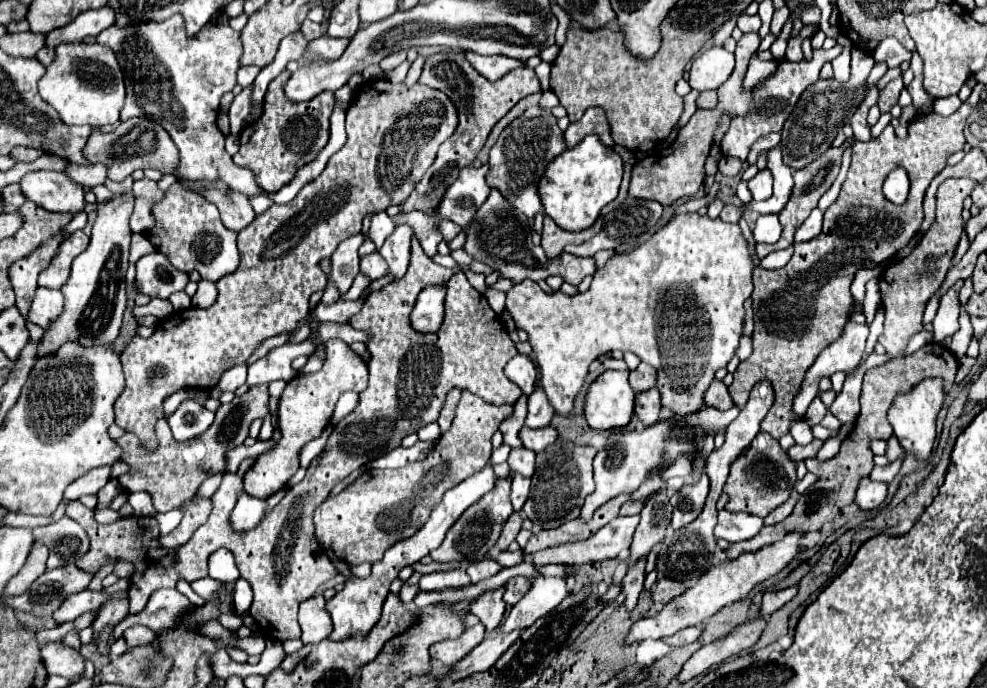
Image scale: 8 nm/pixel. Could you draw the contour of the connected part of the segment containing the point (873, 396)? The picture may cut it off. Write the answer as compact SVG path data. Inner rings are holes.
M928 343L912 355L906 355L902 359L890 359L890 361L878 365L878 367L868 369L864 373L864 383L862 383L862 393L860 393L862 409L860 409L860 415L854 423L854 431L842 443L840 453L836 457L828 459L828 461L806 459L808 471L818 475L818 481L806 493L800 495L800 499L798 499L794 511L790 513L790 517L786 517L786 521L782 521L778 525L764 527L762 533L758 533L758 537L752 537L750 541L740 541L740 543L730 545L728 547L728 559L736 559L742 553L754 553L754 551L762 549L768 543L776 543L776 541L784 539L784 535L790 533L790 531L810 533L810 531L820 531L824 523L830 523L842 511L842 507L846 507L854 501L860 479L870 475L870 471L874 467L874 453L870 449L870 443L874 439L886 439L888 441L892 437L892 429L890 429L890 423L886 419L886 413L892 407L892 401L898 395L908 393L924 377L944 377L946 385L950 387L954 383L956 369L958 369L956 355L940 343Z

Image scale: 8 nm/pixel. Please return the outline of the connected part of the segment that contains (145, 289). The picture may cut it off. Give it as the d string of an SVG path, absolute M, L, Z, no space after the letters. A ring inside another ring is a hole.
M162 253L144 255L136 263L138 289L150 297L168 299L174 291L182 291L188 283L188 275L178 271Z

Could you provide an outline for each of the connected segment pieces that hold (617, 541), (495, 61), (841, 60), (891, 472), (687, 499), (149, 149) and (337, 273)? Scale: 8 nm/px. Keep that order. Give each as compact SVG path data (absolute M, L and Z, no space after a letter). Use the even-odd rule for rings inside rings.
M638 515L632 517L616 517L608 525L604 525L596 535L580 543L566 543L560 547L544 549L532 553L532 563L564 563L564 565L582 565L590 561L614 559L620 551L630 547L632 533L638 525Z
M468 51L466 53L466 59L468 63L486 79L490 81L496 81L500 79L502 75L506 75L508 71L516 69L516 67L522 67L520 61L514 61L510 57L504 57L504 55L492 55L492 57L486 57L486 55L478 55L478 53L472 53Z
M844 35L838 37L838 43L844 45L844 51L838 55L838 59L832 61L834 77L836 77L836 81L846 83L846 81L850 81L850 49L852 49L852 45L850 45L848 37L844 37Z
M902 459L894 461L894 463L888 463L886 467L874 467L874 473L870 475L870 479L884 481L884 483L892 483L892 479L896 477L896 473L900 469L900 463L902 463Z
M702 475L702 479L696 485L684 485L680 491L670 499L674 501L674 513L672 513L672 529L680 529L688 523L692 523L706 501L708 495L708 477Z
M130 117L128 121L122 121L112 133L92 131L90 141L86 143L86 159L90 163L98 163L98 161L106 163L108 179L124 181L136 169L150 167L150 169L158 169L160 173L170 173L170 165L178 161L178 149L162 125L146 117Z
M354 235L354 237L342 241L330 257L328 281L332 281L336 285L340 295L344 295L350 289L352 281L358 275L358 247L362 245L362 241L364 241L362 235Z

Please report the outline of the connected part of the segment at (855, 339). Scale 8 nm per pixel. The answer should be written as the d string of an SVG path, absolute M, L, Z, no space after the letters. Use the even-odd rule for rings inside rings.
M852 321L846 323L846 333L838 341L834 341L828 349L824 349L814 361L814 365L806 371L802 387L792 403L794 415L798 415L800 419L804 417L810 401L818 395L818 381L822 377L830 377L836 371L850 373L850 369L858 365L858 361L862 359L866 337L868 337L868 323L862 325Z

